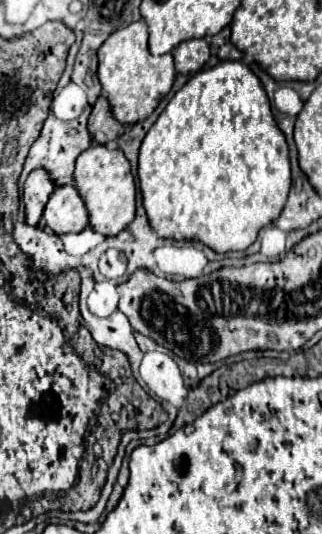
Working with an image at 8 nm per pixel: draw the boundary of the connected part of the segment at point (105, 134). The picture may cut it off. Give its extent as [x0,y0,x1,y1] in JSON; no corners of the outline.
[88,95,126,145]

